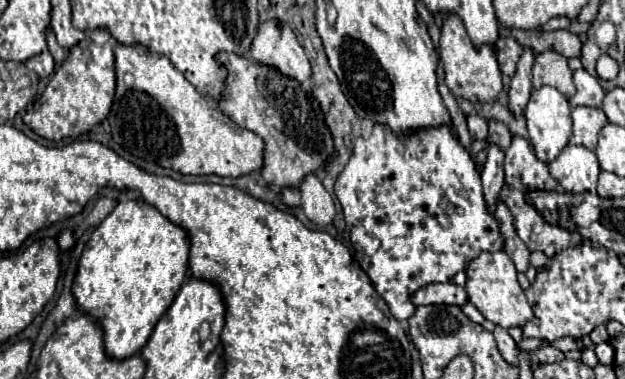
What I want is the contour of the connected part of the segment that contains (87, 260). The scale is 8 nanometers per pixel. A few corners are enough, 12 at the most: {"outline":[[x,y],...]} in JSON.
{"outline":[[120,202],[92,232],[72,296],[108,358],[144,348],[188,276],[190,242]]}

